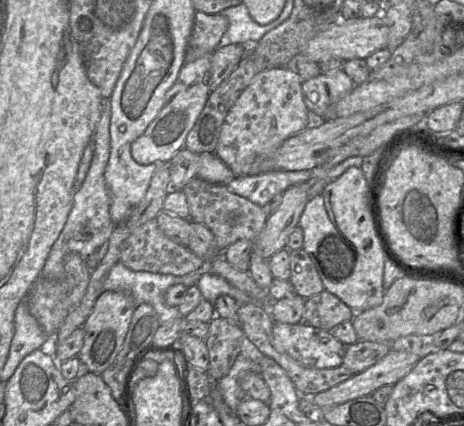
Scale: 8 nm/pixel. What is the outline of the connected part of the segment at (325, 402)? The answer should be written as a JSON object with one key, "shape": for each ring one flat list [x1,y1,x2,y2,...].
{"shape":[[390,350,386,356,363,372,313,396,320,408,330,408,347,401,371,395,384,385,394,385,404,378,419,361,416,354]]}

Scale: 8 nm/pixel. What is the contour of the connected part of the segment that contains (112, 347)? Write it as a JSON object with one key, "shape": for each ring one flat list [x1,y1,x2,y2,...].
{"shape":[[109,290,104,291,98,297,92,312,82,325,84,340,78,358,84,370,101,375,104,370,113,364,122,348,136,307,130,292]]}

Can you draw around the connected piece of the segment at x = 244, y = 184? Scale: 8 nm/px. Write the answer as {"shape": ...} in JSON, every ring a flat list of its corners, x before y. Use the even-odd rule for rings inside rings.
{"shape":[[313,169,298,171,272,170,257,175,235,176,226,186,228,190,259,205,266,205,271,198,289,187,305,183,313,177]]}

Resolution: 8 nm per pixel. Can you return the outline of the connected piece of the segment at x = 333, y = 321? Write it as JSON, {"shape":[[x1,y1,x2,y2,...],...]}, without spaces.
{"shape":[[325,289,304,301,302,322,330,331,344,321,352,321,355,313,338,297]]}

